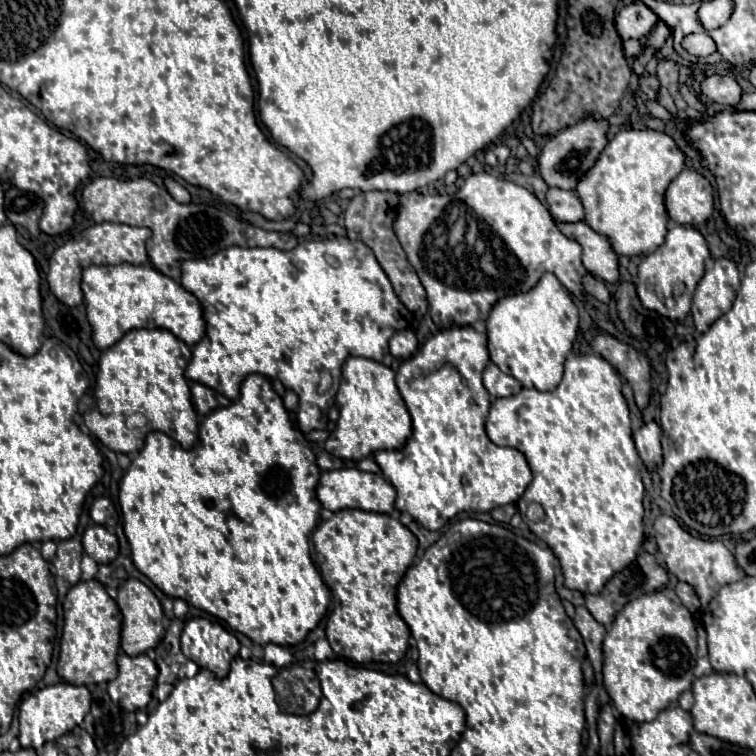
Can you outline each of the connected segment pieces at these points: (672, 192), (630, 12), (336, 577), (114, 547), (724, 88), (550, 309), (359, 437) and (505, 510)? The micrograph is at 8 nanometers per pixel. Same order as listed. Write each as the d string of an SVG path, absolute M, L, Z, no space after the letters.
M684 168L666 190L668 216L684 226L698 226L714 212L714 190L708 178Z
M632 2L624 6L616 16L616 28L622 40L646 38L656 22L658 22L658 16L642 2Z
M340 510L312 534L318 570L332 592L326 636L332 650L358 664L398 662L408 648L410 628L396 608L396 588L418 548L416 536L388 514Z
M90 526L82 536L82 544L86 554L92 556L92 560L98 564L110 564L118 556L118 538L104 526Z
M708 76L700 82L702 94L708 96L710 100L714 100L716 104L726 104L726 106L736 106L742 94L742 88L738 86L738 82L730 76Z
M544 274L526 294L498 300L486 320L490 360L514 376L522 387L554 390L562 380L562 366L578 334L578 310L554 274Z
M350 356L344 362L336 404L340 418L336 430L324 442L324 448L342 460L360 462L380 450L400 450L412 434L412 418L396 388L394 372L380 362Z
M506 504L500 508L494 508L491 512L492 518L500 523L509 523L512 516L517 512L515 504Z

